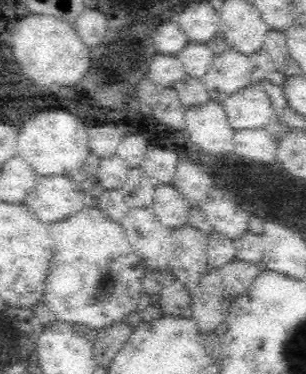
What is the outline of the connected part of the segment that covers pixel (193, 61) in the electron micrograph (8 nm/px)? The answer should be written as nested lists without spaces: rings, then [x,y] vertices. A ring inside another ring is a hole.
[[[189,42],[176,57],[181,61],[185,75],[200,80],[207,74],[216,51],[217,45]]]

